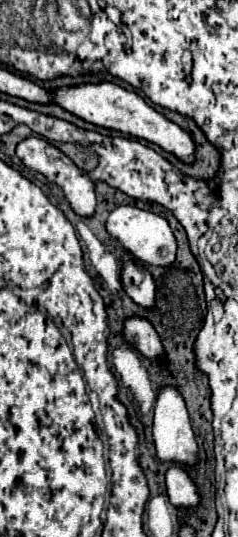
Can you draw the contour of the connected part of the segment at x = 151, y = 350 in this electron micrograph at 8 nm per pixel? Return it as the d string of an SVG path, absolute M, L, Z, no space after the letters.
M140 318L126 320L124 322L124 336L126 336L128 342L132 342L132 346L140 354L144 354L144 356L148 356L152 360L156 360L156 358L162 356L160 338L158 338L158 334L154 332L154 328L146 320L140 320Z

